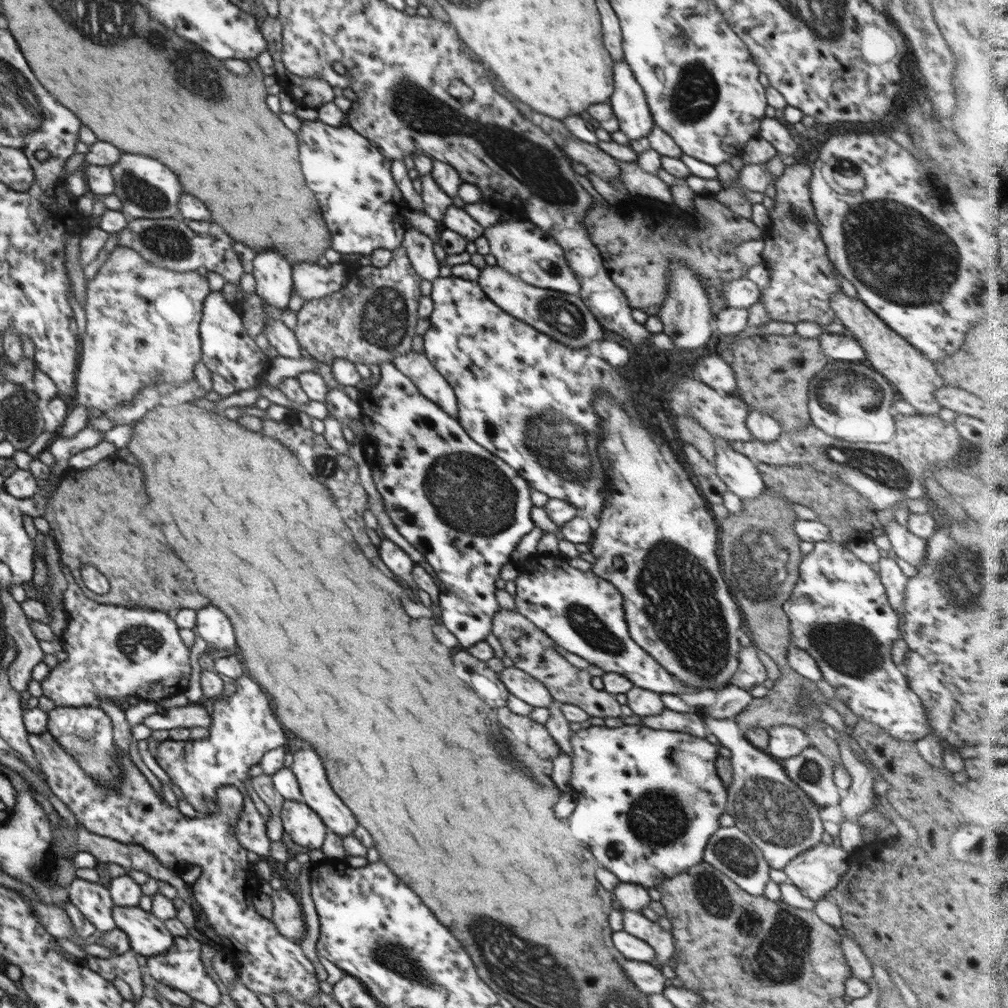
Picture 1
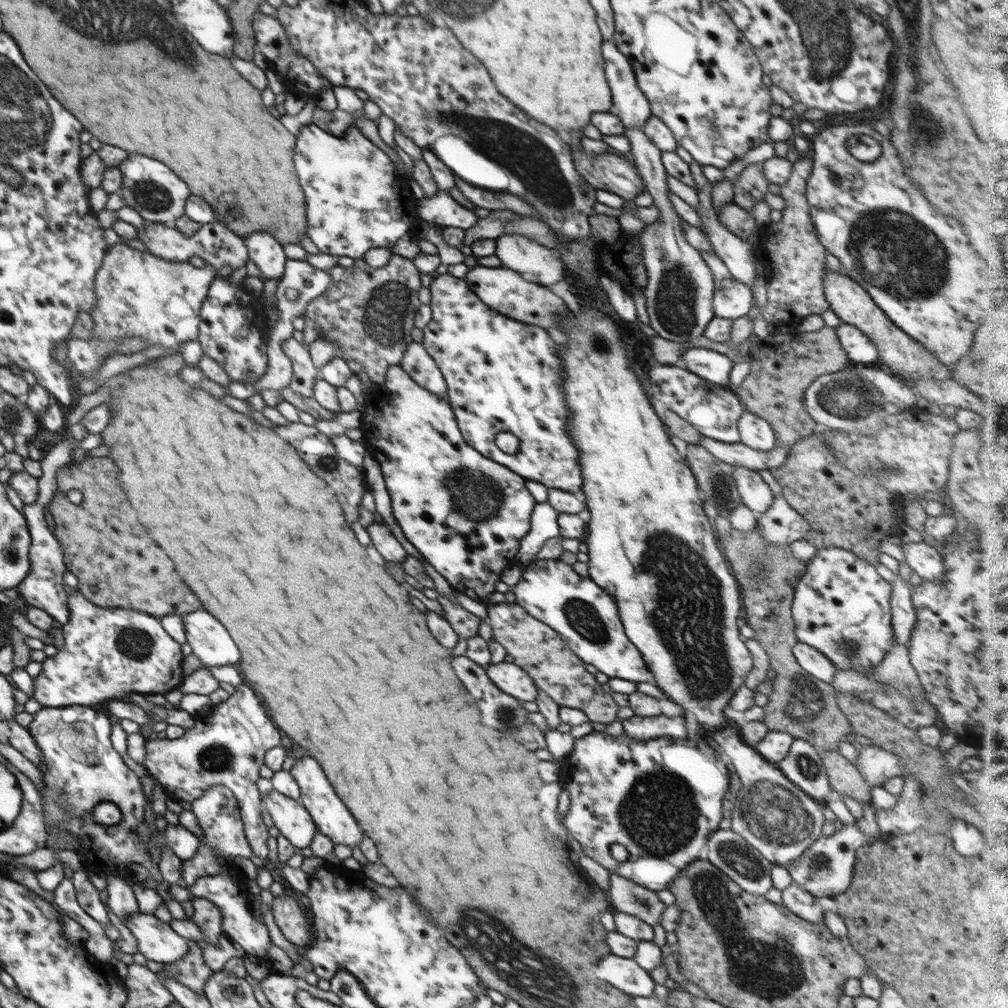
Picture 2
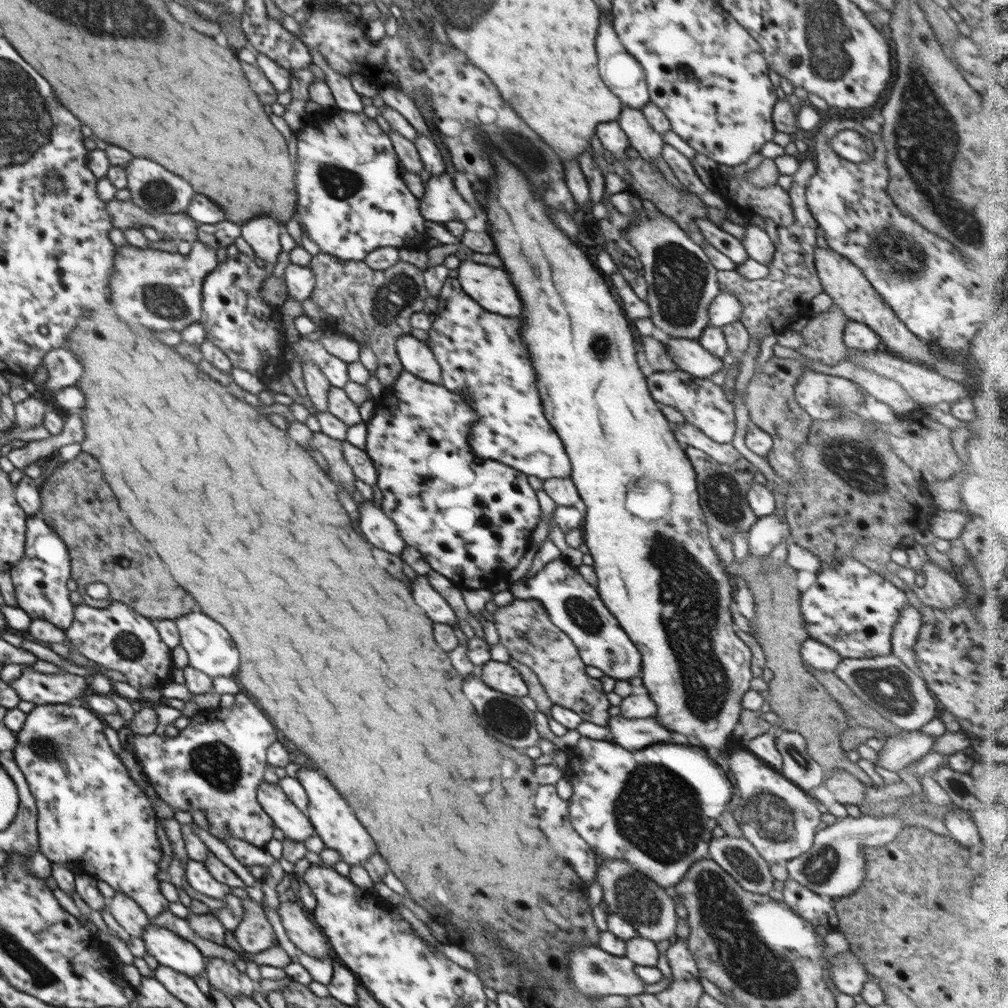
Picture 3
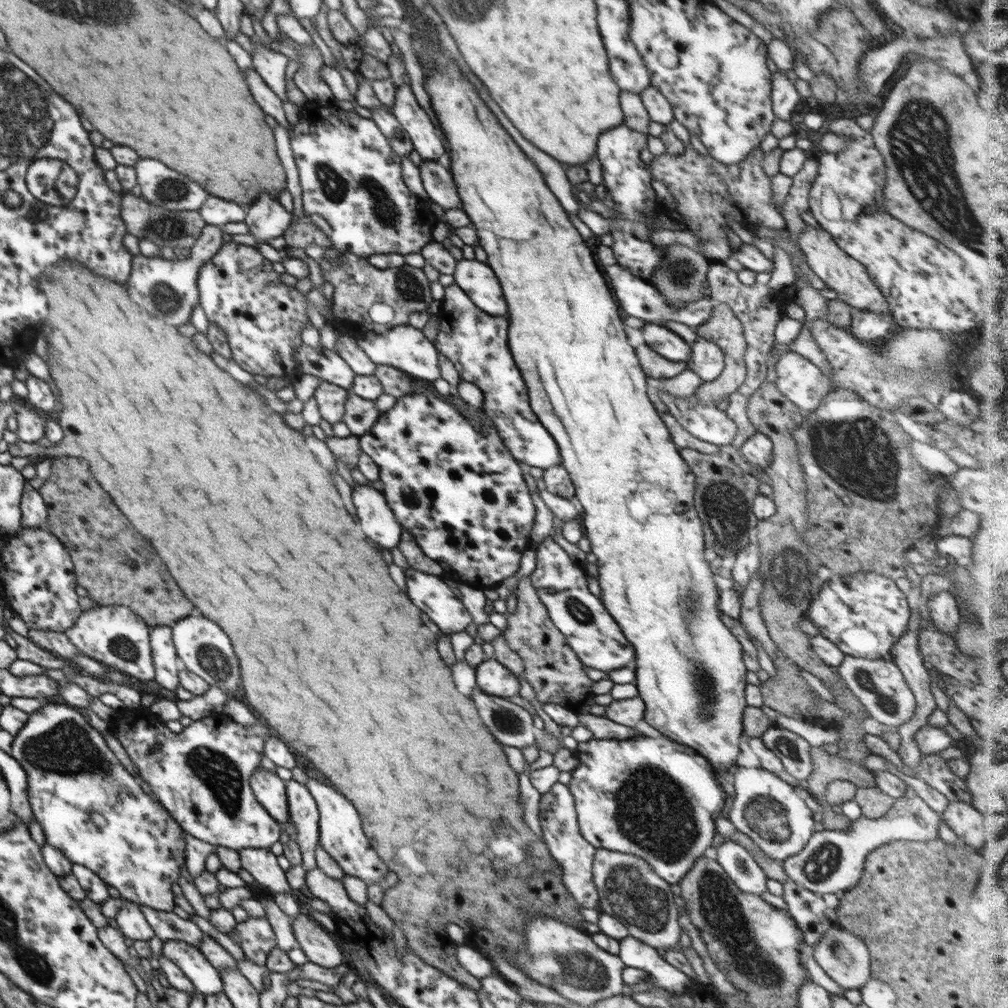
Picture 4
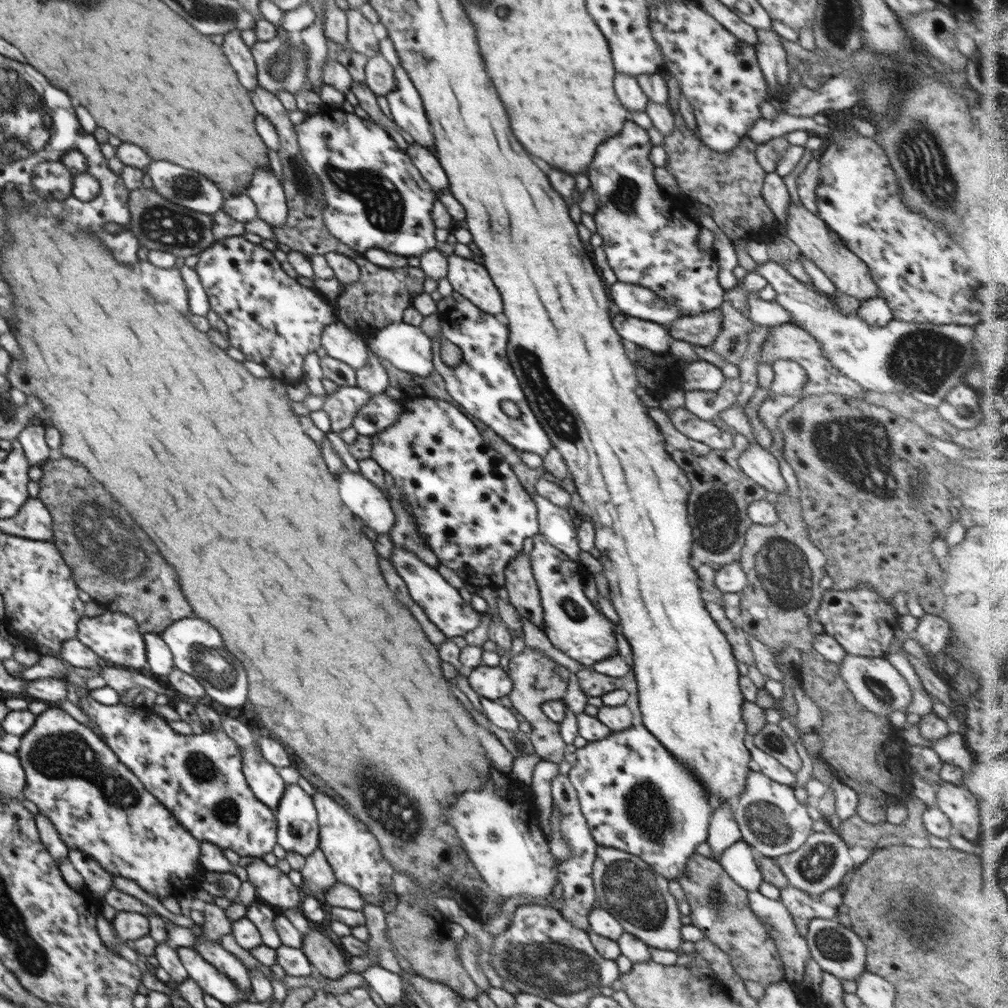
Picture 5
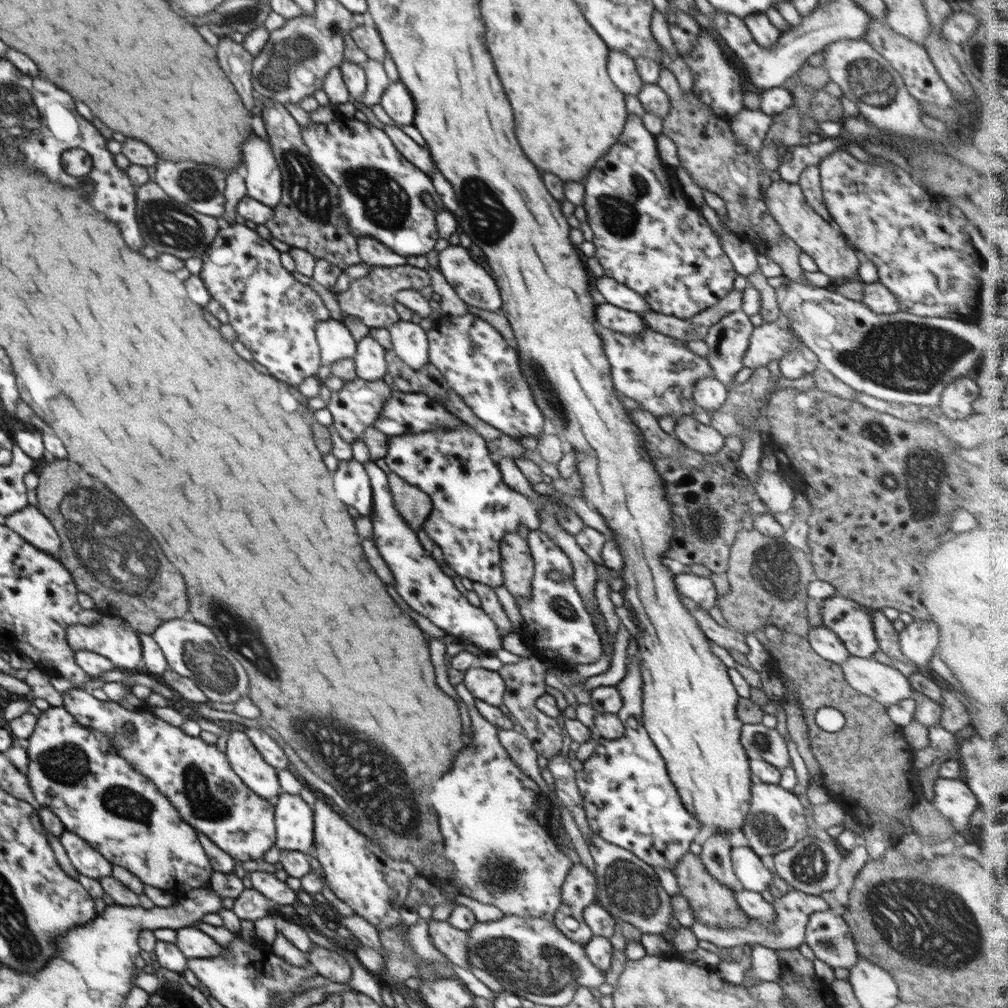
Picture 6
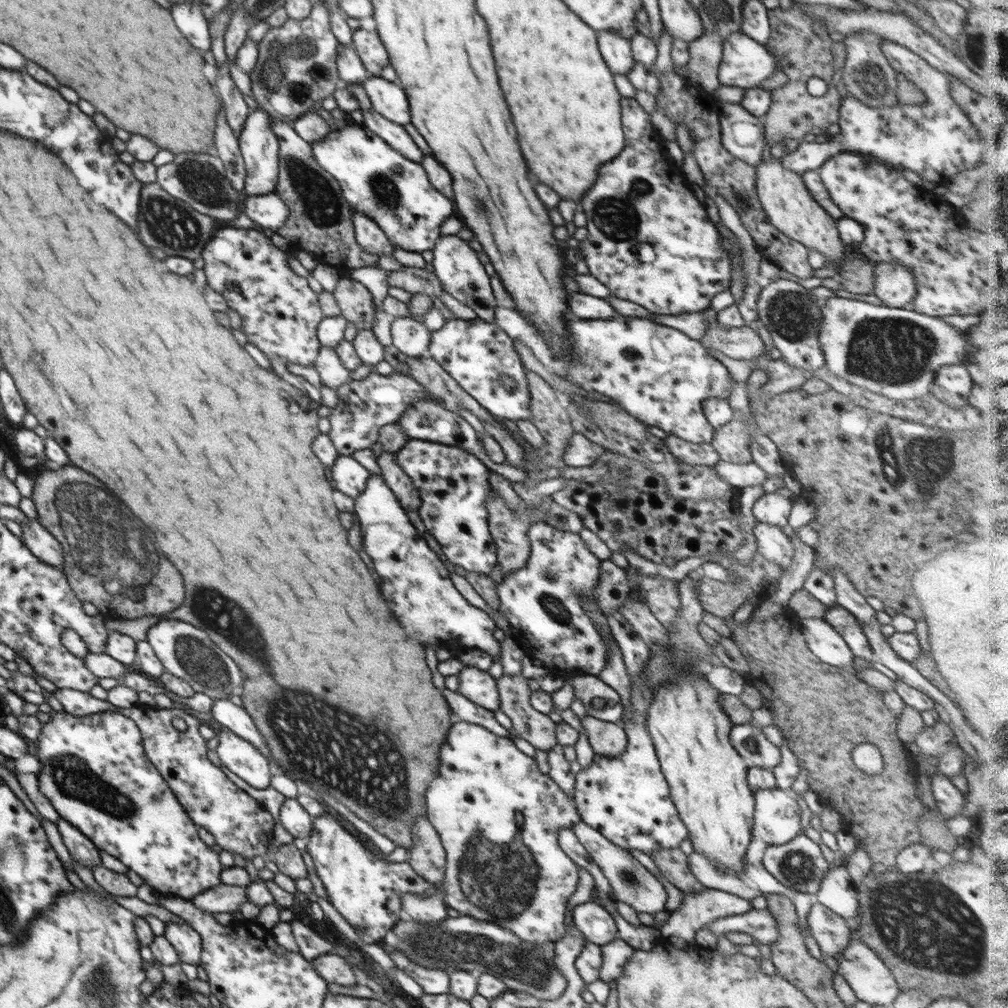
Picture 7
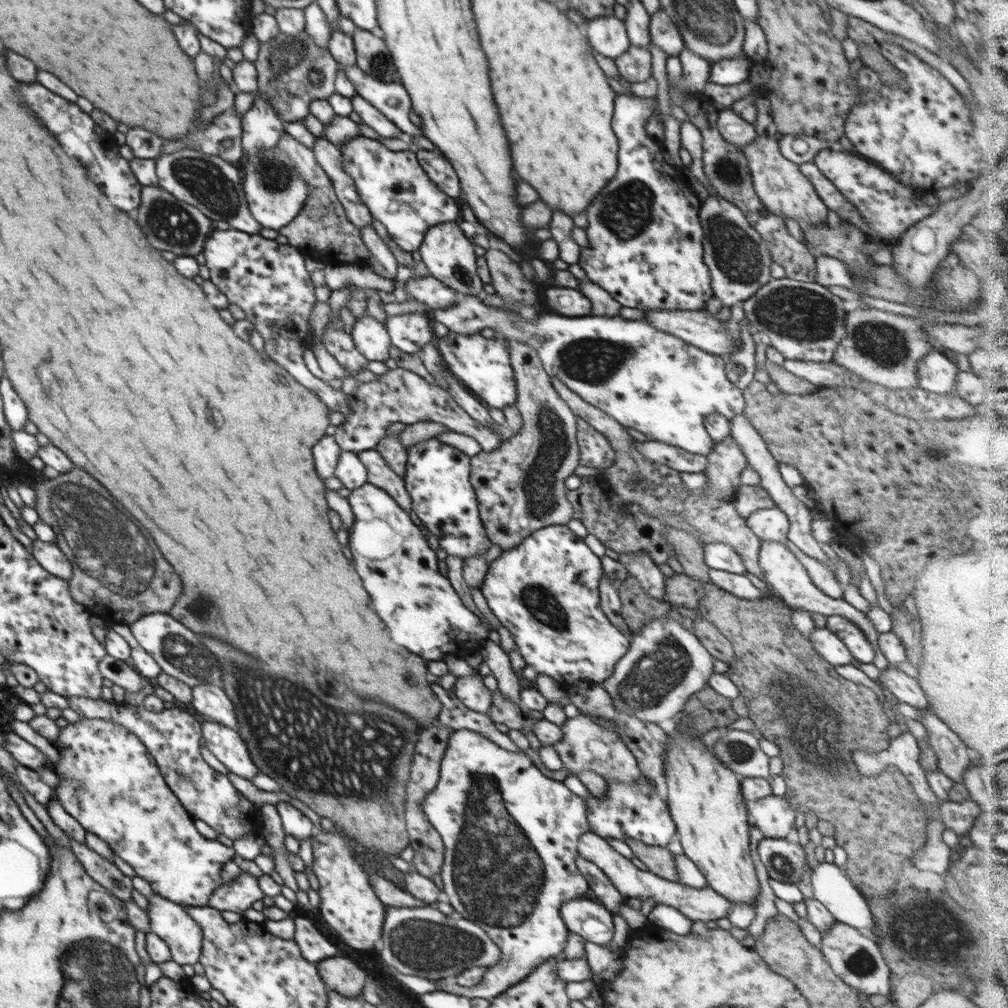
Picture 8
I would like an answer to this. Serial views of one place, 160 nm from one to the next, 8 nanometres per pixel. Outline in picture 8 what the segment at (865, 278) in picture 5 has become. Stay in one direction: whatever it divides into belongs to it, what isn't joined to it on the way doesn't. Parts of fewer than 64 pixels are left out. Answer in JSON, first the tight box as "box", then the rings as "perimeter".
{"box":[742,135,829,226],"perimeter":[[[757,135],[754,142],[747,144],[742,150],[747,158],[753,187],[767,210],[776,216],[792,218],[802,226],[819,226],[819,224],[828,223],[829,208],[822,202],[817,195],[814,185],[802,174],[799,164],[795,164],[786,159],[780,149],[778,149],[778,140],[765,135]]]}

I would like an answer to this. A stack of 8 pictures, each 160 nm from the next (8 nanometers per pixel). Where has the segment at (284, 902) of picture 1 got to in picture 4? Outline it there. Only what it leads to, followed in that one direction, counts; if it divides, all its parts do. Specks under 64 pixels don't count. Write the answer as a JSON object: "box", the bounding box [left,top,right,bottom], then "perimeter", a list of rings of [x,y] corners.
{"box":[291,913,346,968],"perimeter":[[[299,913],[291,919],[295,939],[307,959],[324,968],[334,968],[346,962],[346,953],[334,943],[320,923],[307,914]]]}

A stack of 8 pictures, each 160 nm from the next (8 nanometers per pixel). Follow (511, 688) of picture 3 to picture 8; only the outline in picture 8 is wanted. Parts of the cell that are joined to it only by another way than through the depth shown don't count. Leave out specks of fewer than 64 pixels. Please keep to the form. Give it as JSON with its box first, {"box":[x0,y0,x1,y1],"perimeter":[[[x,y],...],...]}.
{"box":[453,675,493,714],"perimeter":[[[468,675],[467,677],[458,677],[456,679],[453,693],[468,707],[470,710],[486,714],[491,709],[493,703],[493,694],[484,685],[483,677],[479,675]]]}

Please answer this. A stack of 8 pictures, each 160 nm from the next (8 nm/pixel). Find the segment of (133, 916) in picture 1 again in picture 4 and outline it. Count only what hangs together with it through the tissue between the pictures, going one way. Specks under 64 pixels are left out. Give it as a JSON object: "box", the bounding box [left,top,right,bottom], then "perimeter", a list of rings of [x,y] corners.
{"box":[162,940,223,994],"perimeter":[[[179,940],[163,941],[162,952],[192,981],[196,992],[218,994],[223,992],[223,980],[202,951],[194,945]]]}

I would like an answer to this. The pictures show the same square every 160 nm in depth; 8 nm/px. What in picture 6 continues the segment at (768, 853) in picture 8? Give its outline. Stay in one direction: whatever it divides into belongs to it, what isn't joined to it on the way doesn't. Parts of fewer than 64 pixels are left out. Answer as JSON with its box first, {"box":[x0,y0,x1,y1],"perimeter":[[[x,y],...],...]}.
{"box":[772,835,843,896],"perimeter":[[[807,835],[792,848],[774,854],[772,860],[778,876],[795,888],[809,895],[818,896],[822,892],[834,890],[839,886],[838,866],[843,851],[835,842],[825,842],[818,837]]]}

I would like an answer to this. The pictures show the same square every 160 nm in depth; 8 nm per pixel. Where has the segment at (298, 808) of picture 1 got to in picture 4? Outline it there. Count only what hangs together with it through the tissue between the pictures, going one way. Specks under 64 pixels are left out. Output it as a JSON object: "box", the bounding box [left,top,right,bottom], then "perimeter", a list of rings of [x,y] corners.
{"box":[250,767,289,824],"perimeter":[[[262,767],[256,769],[250,778],[250,786],[256,801],[268,814],[281,824],[289,822],[285,781]]]}

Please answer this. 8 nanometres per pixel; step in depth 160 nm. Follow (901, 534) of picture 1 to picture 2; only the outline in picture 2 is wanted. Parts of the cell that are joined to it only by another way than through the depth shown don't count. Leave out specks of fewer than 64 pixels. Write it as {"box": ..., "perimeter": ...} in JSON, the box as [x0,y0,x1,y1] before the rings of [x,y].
{"box":[901,542,944,581],"perimeter":[[[907,542],[901,544],[902,553],[907,564],[924,581],[939,581],[944,574],[943,558],[939,548],[924,542]]]}

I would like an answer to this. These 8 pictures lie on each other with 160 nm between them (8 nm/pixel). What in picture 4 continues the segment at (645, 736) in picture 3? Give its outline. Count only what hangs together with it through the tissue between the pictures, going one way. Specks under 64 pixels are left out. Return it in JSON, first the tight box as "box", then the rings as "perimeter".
{"box":[579,714,642,742],"perimeter":[[[580,714],[579,722],[592,731],[593,739],[598,742],[620,741],[636,737],[636,735],[642,735],[642,732],[636,727],[630,728],[629,726],[618,724],[604,715]]]}

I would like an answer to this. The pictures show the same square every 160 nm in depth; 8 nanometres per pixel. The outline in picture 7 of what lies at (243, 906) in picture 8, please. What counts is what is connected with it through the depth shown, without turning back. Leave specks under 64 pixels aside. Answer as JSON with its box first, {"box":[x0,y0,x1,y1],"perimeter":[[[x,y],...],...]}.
{"box":[191,883,247,914],"perimeter":[[[220,883],[203,893],[191,898],[192,904],[204,912],[220,914],[220,912],[240,912],[240,904],[247,901],[244,886],[230,886]]]}

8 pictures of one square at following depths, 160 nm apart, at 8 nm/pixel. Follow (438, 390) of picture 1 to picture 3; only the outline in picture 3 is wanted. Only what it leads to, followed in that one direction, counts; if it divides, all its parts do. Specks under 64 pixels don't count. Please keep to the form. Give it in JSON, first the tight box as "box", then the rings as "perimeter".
{"box":[395,335,441,384],"perimeter":[[[412,335],[399,337],[395,344],[403,370],[432,384],[441,384],[441,368],[426,342]]]}

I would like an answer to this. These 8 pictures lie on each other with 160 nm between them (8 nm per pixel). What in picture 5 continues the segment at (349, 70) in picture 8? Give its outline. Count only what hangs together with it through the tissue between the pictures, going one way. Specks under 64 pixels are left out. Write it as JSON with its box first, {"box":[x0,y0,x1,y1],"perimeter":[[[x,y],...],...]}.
{"box":[385,63,435,148],"perimeter":[[[400,63],[393,68],[393,75],[395,87],[385,96],[389,102],[393,121],[402,130],[410,133],[420,146],[434,148],[435,138],[418,89]]]}

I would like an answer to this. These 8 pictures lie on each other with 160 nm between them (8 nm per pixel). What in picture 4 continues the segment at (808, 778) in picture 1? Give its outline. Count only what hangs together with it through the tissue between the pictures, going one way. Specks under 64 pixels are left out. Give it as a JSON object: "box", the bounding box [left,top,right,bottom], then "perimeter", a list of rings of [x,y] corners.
{"box":[760,725,813,784],"perimeter":[[[772,725],[760,738],[764,746],[783,763],[788,775],[805,784],[813,772],[809,754],[813,749],[810,744],[800,735],[779,725]]]}

